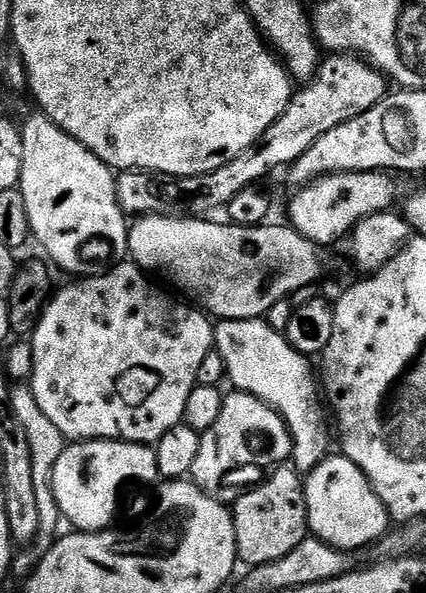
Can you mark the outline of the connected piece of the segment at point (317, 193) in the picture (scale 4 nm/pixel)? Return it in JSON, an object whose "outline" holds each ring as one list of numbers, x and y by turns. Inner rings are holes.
{"outline":[[375,171,372,173,327,173,325,177,317,177,315,181,309,181,307,185,301,186,301,188,295,192,298,194,296,194,290,201,290,218,288,218,289,224,293,226,293,228,297,229,300,235,304,235,309,241,314,242,314,244,319,247,330,245,333,241,340,240,341,237,344,237,344,239,349,238,355,225,357,225,358,221,363,217,376,215,378,212,393,210,395,208,394,200,398,197,398,185,393,181,393,179,395,180,395,178,386,171]]}

